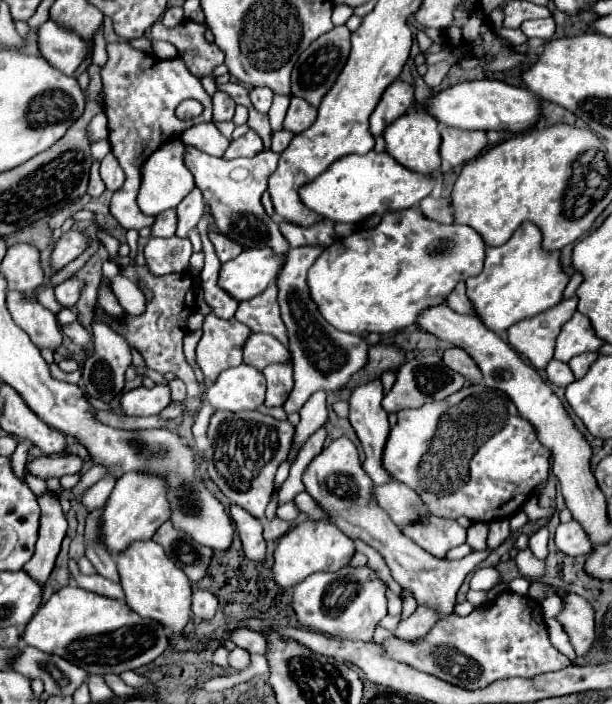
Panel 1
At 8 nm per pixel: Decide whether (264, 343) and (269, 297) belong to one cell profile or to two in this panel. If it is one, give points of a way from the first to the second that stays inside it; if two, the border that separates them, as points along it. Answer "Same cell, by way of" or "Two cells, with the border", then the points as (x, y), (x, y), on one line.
Two cells, with the border (252, 332), (271, 334), (271, 336), (277, 338), (279, 342), (282, 342), (283, 346), (288, 347)

